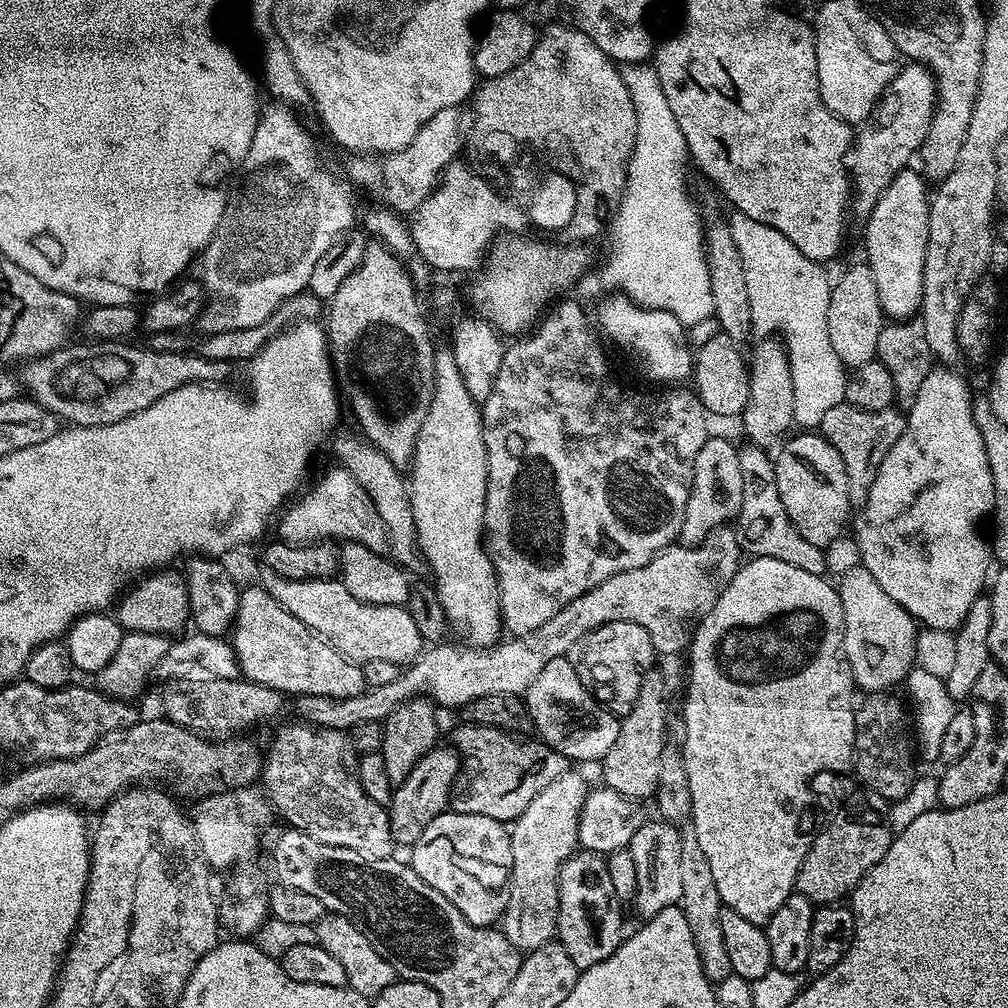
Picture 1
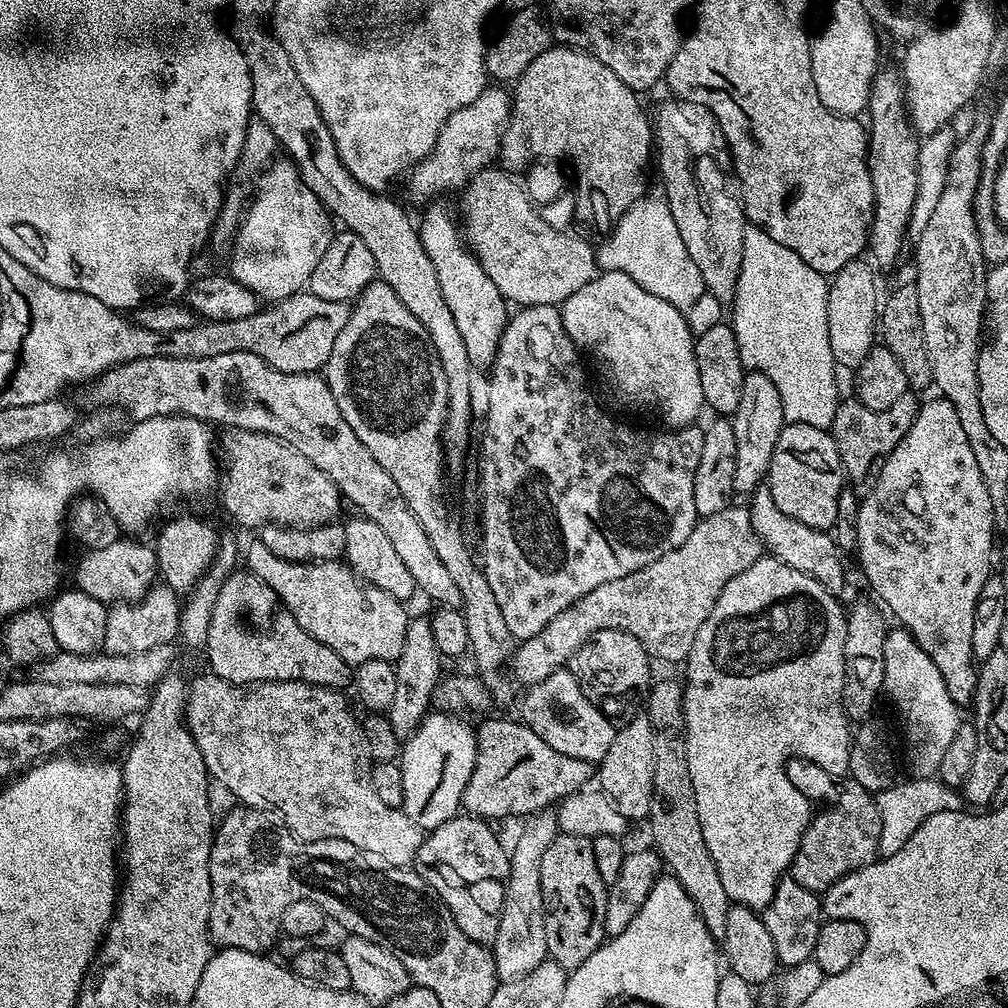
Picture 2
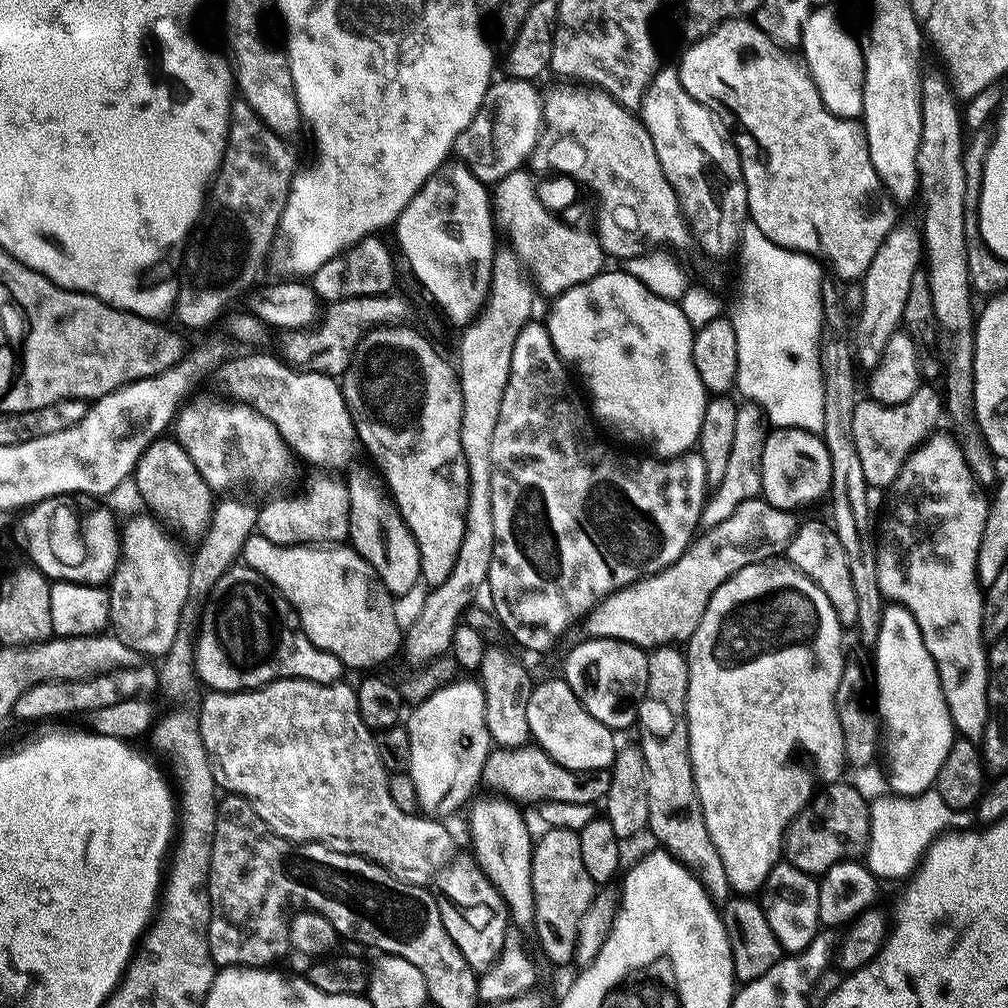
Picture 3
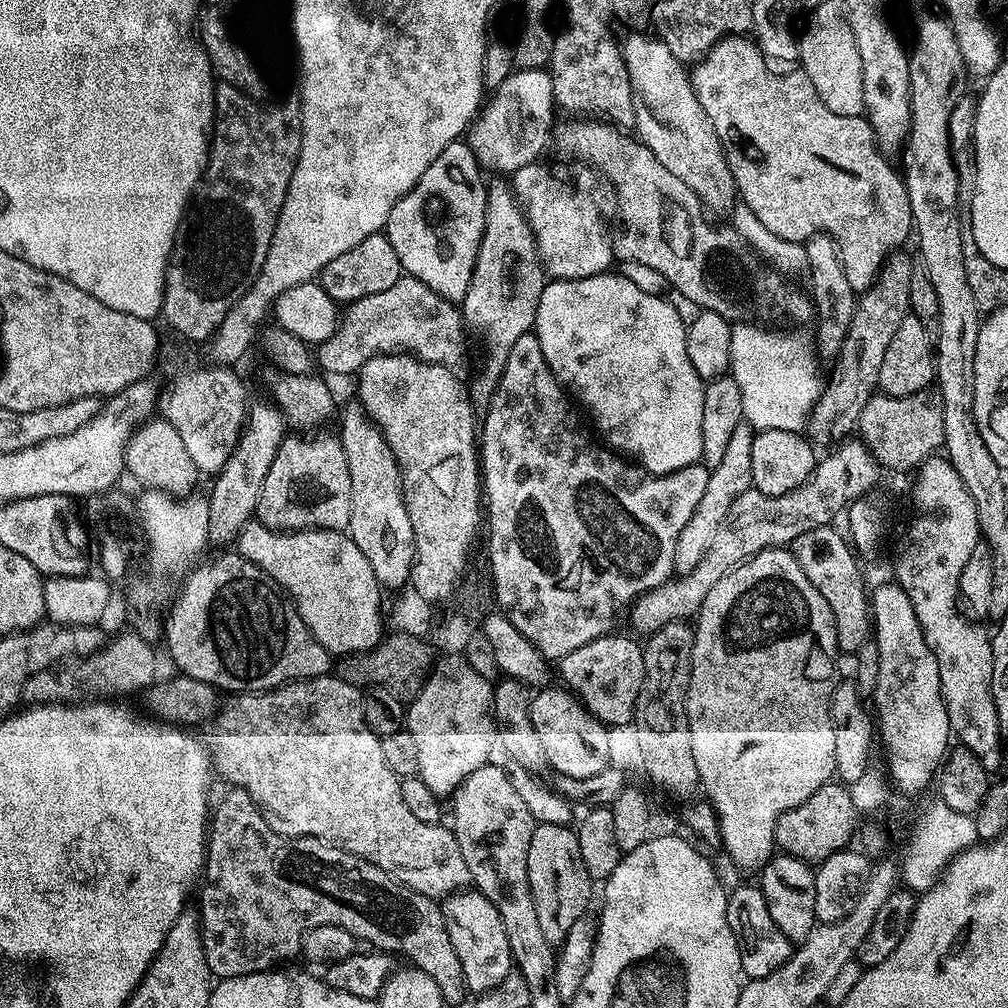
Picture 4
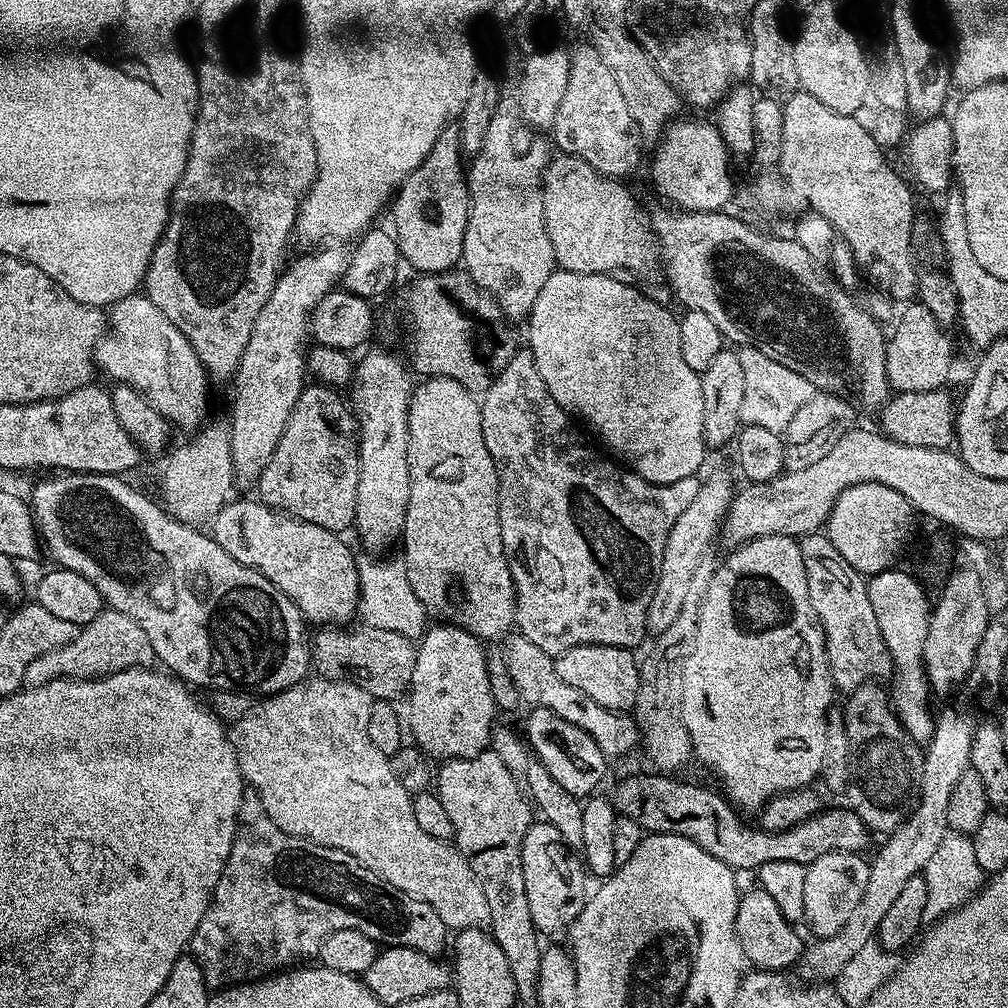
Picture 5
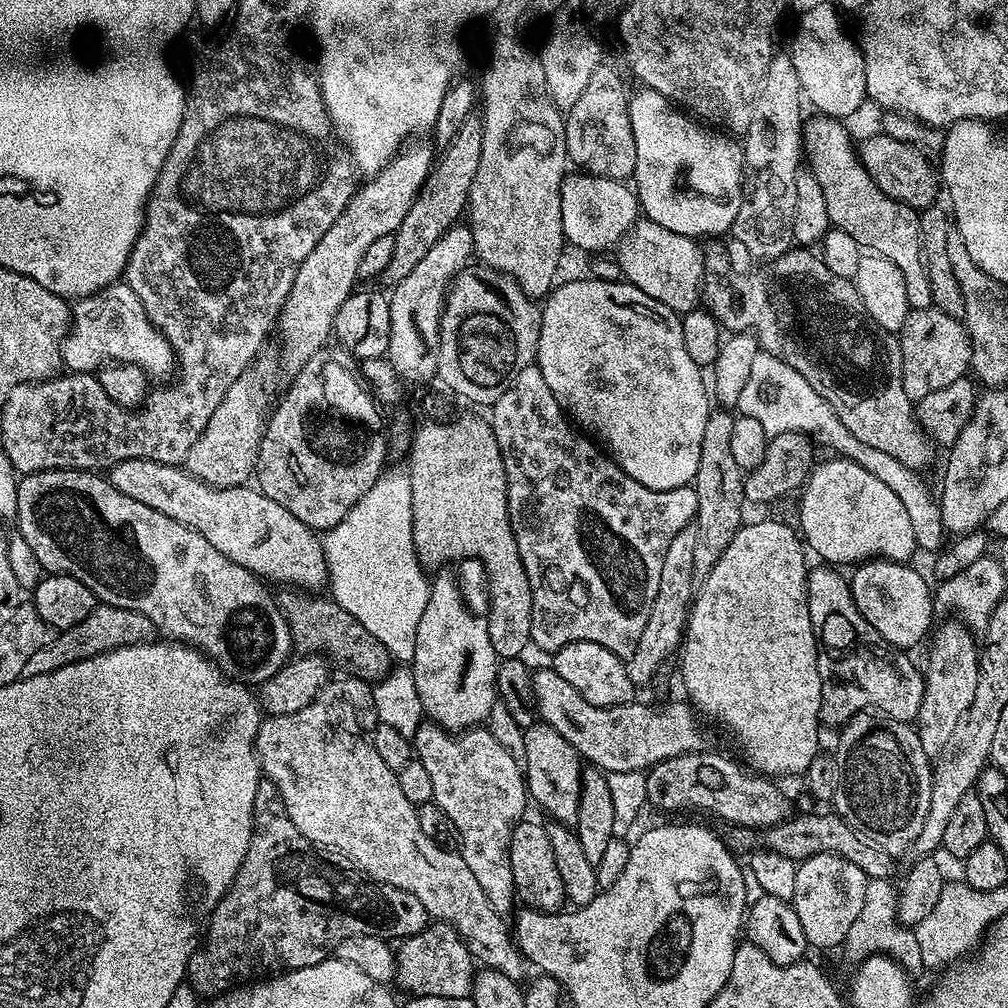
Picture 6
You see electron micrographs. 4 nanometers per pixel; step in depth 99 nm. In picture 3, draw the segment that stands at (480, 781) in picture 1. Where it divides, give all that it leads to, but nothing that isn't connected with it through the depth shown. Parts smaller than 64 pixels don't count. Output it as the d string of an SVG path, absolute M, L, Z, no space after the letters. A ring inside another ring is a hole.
M500 746L486 758L482 784L520 806L540 806L545 801L595 805L598 800L603 801L607 797L611 777L611 771L607 768L599 768L596 772L571 772L566 766L555 764L538 746Z

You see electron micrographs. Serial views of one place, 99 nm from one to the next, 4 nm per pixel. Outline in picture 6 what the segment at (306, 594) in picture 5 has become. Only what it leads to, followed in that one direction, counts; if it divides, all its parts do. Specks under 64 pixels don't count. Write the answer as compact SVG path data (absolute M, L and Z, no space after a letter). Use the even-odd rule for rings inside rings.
M124 460L120 464L113 464L110 469L110 482L122 494L134 498L134 502L142 502L150 506L150 510L166 514L166 518L176 520L188 528L195 528L202 534L202 538L206 538L206 542L210 542L210 546L214 546L214 550L218 550L257 578L263 578L265 581L277 580L278 583L284 584L280 586L291 586L296 590L320 590L320 587L328 584L328 563L324 557L321 537L313 529L298 522L298 518L294 518L294 514L290 514L286 506L278 506L278 502L266 498L263 492L255 487L205 486L183 467L160 464L157 460Z

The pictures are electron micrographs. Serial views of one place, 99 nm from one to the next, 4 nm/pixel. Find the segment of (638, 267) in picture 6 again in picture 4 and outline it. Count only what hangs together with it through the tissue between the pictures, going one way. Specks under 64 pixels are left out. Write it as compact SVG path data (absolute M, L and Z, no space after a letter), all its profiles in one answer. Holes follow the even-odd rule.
M544 162L527 164L517 172L511 173L512 191L516 193L516 200L528 217L528 225L531 226L536 239L536 251L540 254L540 263L543 264L544 271L549 277L558 280L581 280L607 273L611 269L608 267L614 264L613 237L610 232L608 236L604 216L588 193L595 186L596 179L598 180L597 173L591 167L584 166L581 172L573 174L572 180L559 180Z

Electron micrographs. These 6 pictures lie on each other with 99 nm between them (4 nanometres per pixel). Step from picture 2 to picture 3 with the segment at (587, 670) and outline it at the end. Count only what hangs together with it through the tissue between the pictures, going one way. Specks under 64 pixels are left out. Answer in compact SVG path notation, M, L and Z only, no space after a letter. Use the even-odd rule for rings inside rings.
M584 638L568 652L562 679L574 690L578 702L608 728L619 730L637 723L634 709L646 694L648 652L625 640Z

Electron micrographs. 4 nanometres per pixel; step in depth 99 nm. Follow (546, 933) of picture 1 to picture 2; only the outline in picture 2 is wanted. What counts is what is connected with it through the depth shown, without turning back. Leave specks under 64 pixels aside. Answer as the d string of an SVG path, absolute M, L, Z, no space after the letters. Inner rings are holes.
M550 810L533 813L523 824L514 846L510 848L503 910L500 911L498 934L492 943L496 974L504 982L520 980L548 958L540 876L542 856L558 834L557 815Z

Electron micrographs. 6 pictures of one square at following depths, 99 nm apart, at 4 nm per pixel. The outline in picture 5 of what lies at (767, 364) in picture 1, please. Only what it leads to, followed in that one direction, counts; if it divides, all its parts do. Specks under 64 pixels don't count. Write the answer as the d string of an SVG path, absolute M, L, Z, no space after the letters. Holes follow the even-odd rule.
M716 472L709 480L705 479L698 490L698 498L682 510L678 522L670 526L670 534L666 538L666 546L662 550L662 566L660 576L656 579L654 598L650 598L650 606L646 610L645 629L649 633L658 634L673 625L674 618L681 613L685 593L688 592L690 578L700 565L705 563L704 551L717 537L728 507L734 497L732 480L724 472Z

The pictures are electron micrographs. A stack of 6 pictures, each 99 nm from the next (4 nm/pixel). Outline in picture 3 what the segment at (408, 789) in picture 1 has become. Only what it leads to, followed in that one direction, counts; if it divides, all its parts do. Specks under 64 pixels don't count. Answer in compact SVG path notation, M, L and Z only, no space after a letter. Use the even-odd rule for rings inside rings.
M457 678L442 690L430 694L430 698L415 705L406 716L409 734L409 760L406 771L414 782L418 809L429 818L445 818L444 816L458 811L464 803L467 805L473 799L472 791L475 790L476 784L478 788L481 783L486 758L494 750L490 730L486 730L486 702L483 698L483 690L475 679L464 679L468 680Z

